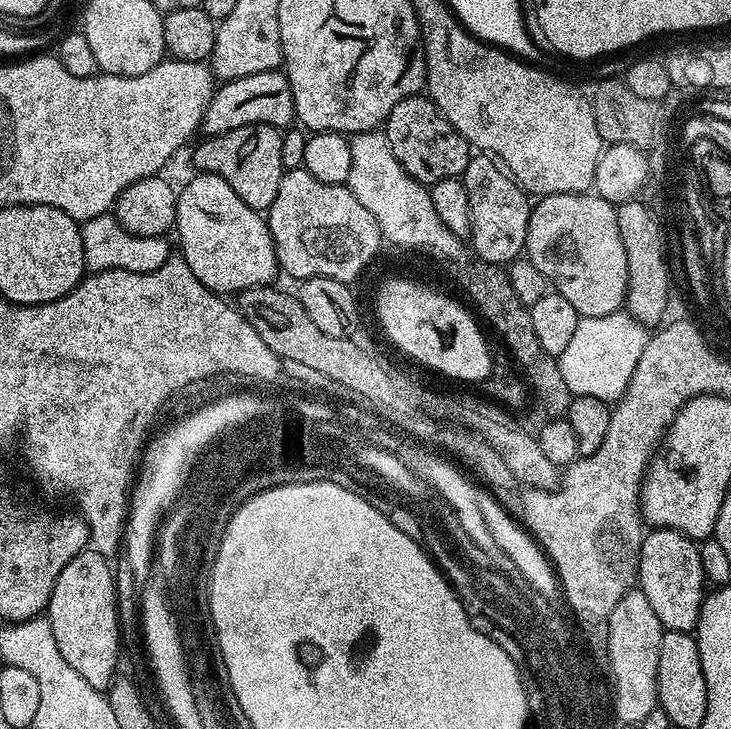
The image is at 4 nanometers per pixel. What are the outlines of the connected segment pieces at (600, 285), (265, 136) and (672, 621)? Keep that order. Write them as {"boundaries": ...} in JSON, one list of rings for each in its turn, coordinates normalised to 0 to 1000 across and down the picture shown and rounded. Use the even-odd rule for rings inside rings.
{"boundaries":[[[[781,263],[740,269],[728,280],[722,306],[722,325],[717,333],[721,355],[741,370],[751,391],[785,420],[792,433],[828,433],[850,427],[859,405],[859,366],[851,321],[845,316],[843,281],[804,263]]],[[[338,170],[306,181],[301,187],[287,187],[275,191],[268,203],[268,225],[275,237],[290,236],[301,241],[337,277],[337,283],[352,288],[364,288],[380,272],[380,255],[386,250],[391,232],[386,228],[386,181],[382,176],[371,176],[368,170]]],[[[900,724],[877,739],[873,759],[873,807],[884,815],[903,860],[915,867],[947,867],[958,852],[966,797],[953,742],[923,730],[921,724]]]]}

